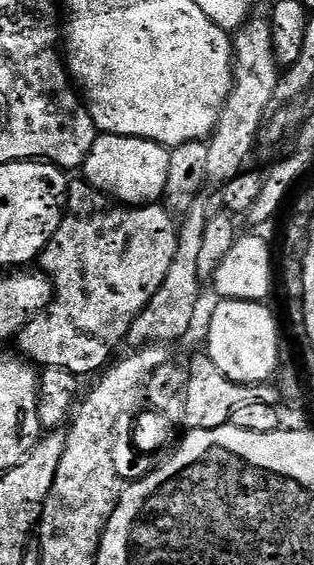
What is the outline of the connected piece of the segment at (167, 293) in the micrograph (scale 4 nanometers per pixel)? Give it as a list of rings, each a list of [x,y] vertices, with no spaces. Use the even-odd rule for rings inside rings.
[[[252,16],[239,30],[234,31],[232,43],[232,82],[226,104],[219,114],[218,123],[208,139],[208,169],[205,171],[205,184],[196,199],[185,211],[187,218],[178,223],[179,243],[177,256],[165,276],[165,284],[157,288],[153,300],[135,317],[129,328],[125,342],[134,348],[146,348],[160,344],[178,343],[192,323],[197,300],[201,293],[201,279],[197,268],[197,259],[201,252],[201,243],[207,227],[207,203],[213,194],[222,191],[225,183],[239,177],[246,167],[246,160],[255,144],[257,132],[264,123],[265,110],[274,101],[276,88],[279,86],[281,72],[273,52],[271,24],[266,17]]]

